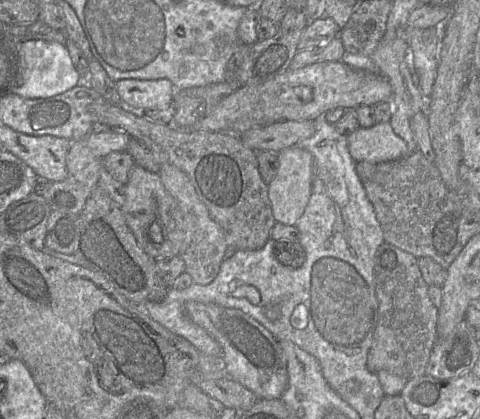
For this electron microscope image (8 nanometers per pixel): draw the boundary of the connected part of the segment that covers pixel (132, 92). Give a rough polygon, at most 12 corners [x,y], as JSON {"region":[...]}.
{"region":[[121,79],[121,100],[139,110],[167,108],[169,79]]}

